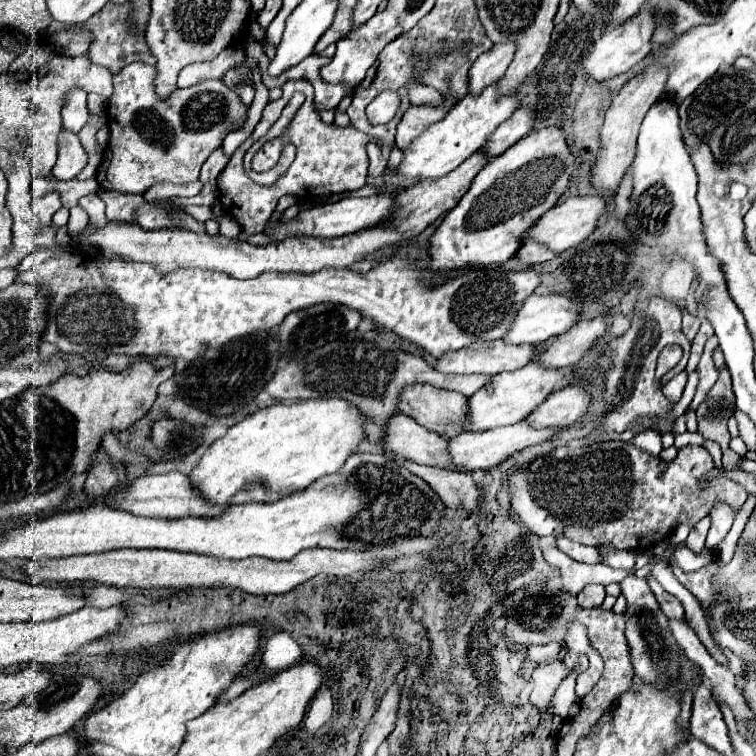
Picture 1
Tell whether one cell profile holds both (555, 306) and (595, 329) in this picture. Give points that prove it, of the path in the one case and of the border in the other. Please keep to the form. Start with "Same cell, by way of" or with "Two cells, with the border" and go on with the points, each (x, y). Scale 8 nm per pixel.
Two cells, with the border (536, 344), (541, 344), (547, 342), (550, 338), (556, 338), (559, 335), (567, 334), (567, 331), (570, 331), (580, 321), (580, 319)

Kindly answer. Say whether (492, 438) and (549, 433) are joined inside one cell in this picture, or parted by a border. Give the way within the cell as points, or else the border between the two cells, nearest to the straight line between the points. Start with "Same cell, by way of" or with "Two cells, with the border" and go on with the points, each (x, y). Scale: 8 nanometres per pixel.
Same cell, by way of (521, 435)

